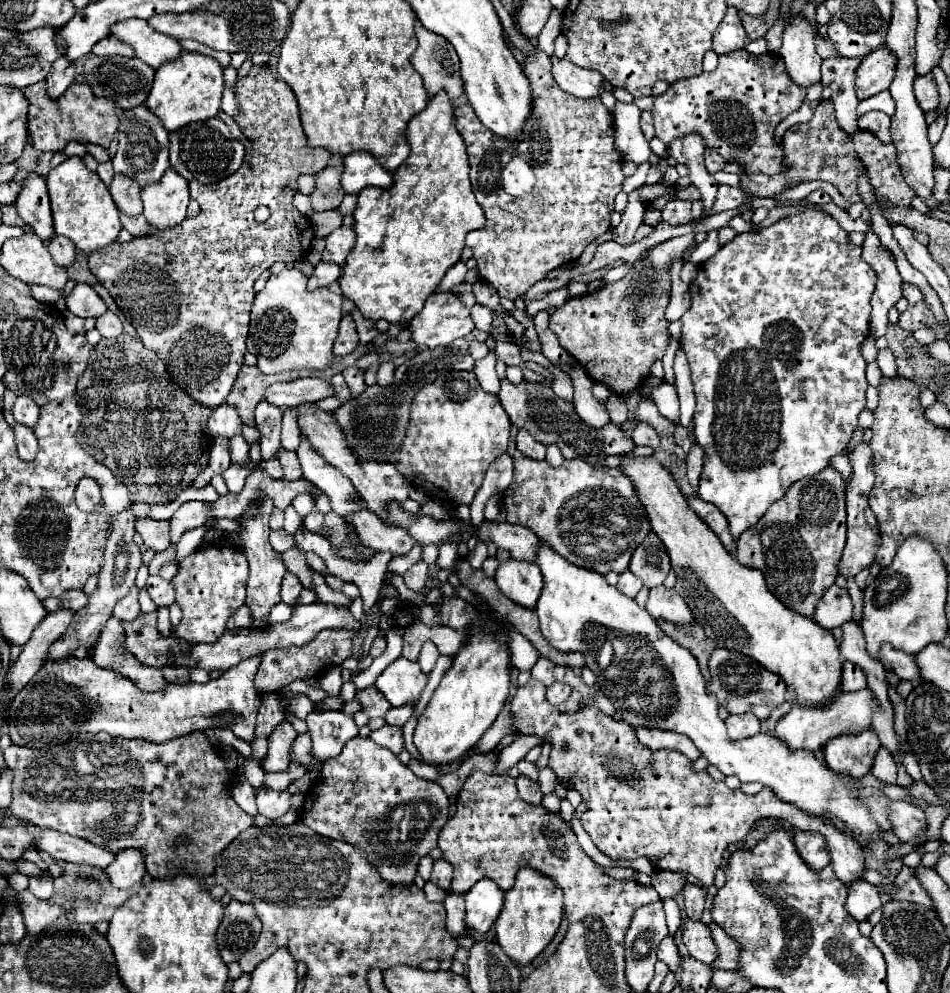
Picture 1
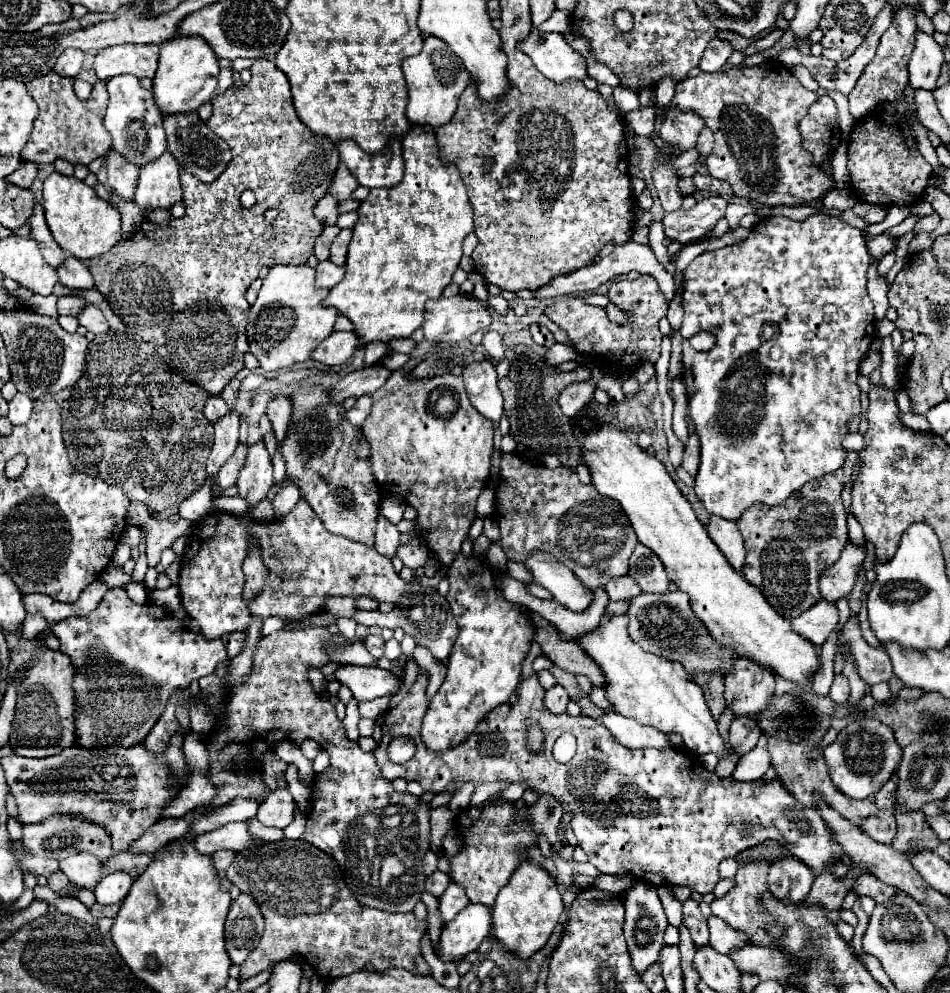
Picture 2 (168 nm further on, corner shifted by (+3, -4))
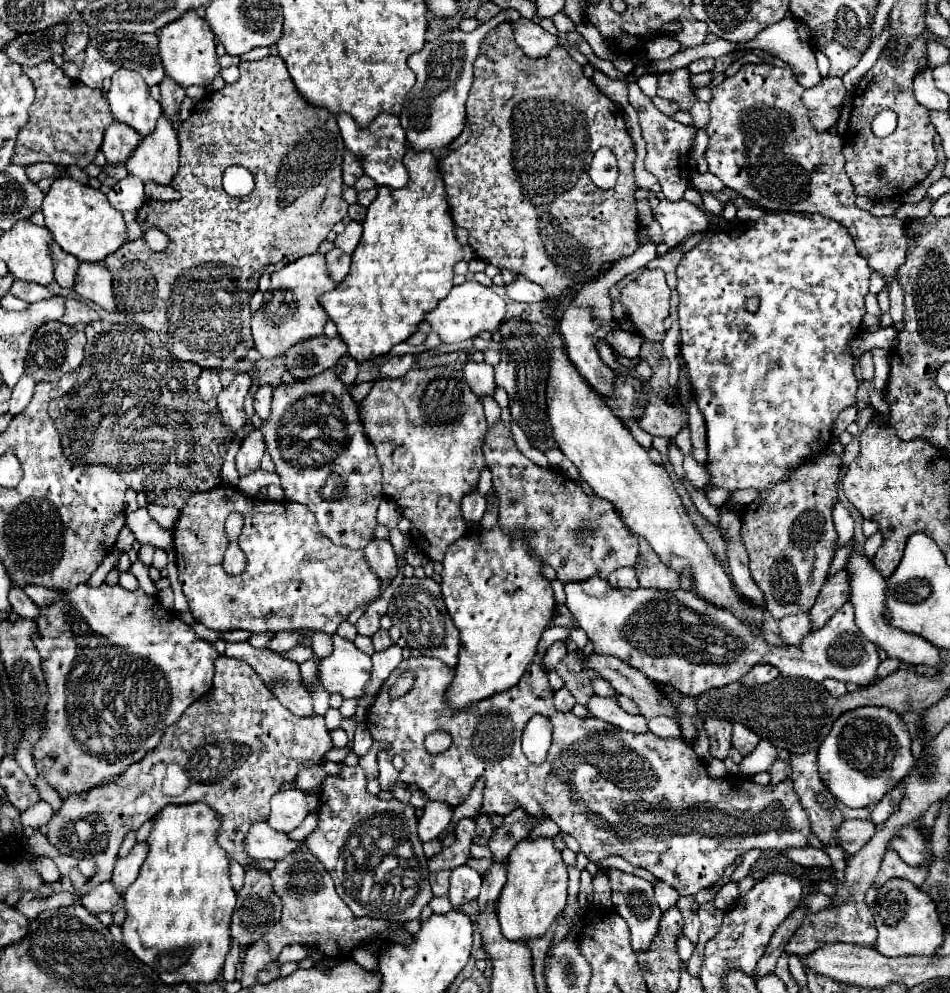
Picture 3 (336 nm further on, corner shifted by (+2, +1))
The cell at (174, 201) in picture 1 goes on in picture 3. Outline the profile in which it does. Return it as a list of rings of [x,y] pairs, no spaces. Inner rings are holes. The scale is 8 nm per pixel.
[[[160,115],[152,135],[142,137],[142,143],[128,157],[126,167],[130,175],[142,181],[156,181],[168,185],[178,171],[178,133],[170,119]]]

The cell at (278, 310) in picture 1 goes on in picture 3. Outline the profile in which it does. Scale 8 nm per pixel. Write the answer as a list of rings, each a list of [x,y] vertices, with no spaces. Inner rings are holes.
[[[316,251],[312,255],[304,255],[298,261],[282,267],[272,273],[272,285],[264,293],[262,307],[252,315],[252,339],[254,347],[262,357],[274,359],[284,355],[286,349],[296,345],[298,341],[318,337],[324,333],[324,325],[328,321],[326,311],[318,303],[318,295],[334,289],[336,283],[328,275],[324,253]]]

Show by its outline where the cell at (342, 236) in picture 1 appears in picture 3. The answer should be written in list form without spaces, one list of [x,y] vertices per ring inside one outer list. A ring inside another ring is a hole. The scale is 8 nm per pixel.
[[[350,221],[350,223],[346,225],[344,233],[340,233],[340,235],[334,239],[334,245],[336,245],[338,249],[342,249],[344,253],[352,253],[352,251],[356,249],[360,237],[362,237],[362,225],[360,225],[358,221]]]

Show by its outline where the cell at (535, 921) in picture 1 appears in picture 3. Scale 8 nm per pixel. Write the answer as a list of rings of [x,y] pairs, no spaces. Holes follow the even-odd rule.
[[[550,837],[522,839],[508,857],[508,881],[496,903],[502,935],[508,941],[528,941],[544,935],[566,905],[566,887],[568,869],[554,841]]]

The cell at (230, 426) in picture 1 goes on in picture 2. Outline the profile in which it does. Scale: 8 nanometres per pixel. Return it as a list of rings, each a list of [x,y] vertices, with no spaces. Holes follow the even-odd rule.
[[[209,396],[207,404],[205,404],[205,418],[209,422],[217,422],[219,418],[223,418],[223,414],[229,412],[229,406],[221,400],[221,396]]]

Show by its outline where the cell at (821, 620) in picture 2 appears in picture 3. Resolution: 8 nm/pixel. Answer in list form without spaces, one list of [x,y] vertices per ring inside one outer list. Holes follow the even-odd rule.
[[[788,615],[784,619],[780,619],[778,627],[780,627],[780,639],[788,645],[796,645],[800,643],[808,633],[810,633],[810,615]]]

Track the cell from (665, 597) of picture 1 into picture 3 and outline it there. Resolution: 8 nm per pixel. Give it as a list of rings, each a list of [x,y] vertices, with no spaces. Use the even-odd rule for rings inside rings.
[[[592,577],[582,583],[566,583],[566,607],[572,611],[574,619],[586,631],[588,639],[594,643],[594,653],[612,655],[628,663],[630,667],[642,671],[656,685],[676,687],[684,695],[700,695],[712,687],[726,687],[728,683],[740,681],[754,665],[768,663],[780,671],[784,677],[802,677],[816,683],[824,679],[836,679],[844,683],[856,683],[860,687],[870,685],[876,679],[876,669],[880,665],[878,647],[864,639],[854,623],[854,609],[846,603],[820,631],[810,633],[800,641],[800,645],[776,647],[768,645],[764,637],[754,633],[748,623],[732,615],[724,607],[714,607],[694,591],[660,591],[660,589],[614,589],[608,581]]]

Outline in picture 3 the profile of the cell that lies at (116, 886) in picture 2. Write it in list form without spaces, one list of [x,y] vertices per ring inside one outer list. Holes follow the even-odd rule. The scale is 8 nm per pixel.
[[[106,881],[106,883],[94,887],[92,891],[88,891],[88,895],[82,897],[82,905],[96,915],[102,911],[112,911],[112,907],[118,903],[118,899],[120,899],[120,895],[116,893],[114,885],[110,881]]]

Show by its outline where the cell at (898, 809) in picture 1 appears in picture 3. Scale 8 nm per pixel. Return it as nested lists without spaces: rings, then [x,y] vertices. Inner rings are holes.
[[[844,821],[838,829],[836,829],[836,837],[838,837],[838,847],[842,847],[848,855],[854,855],[856,851],[860,851],[876,833],[876,825],[872,821]]]

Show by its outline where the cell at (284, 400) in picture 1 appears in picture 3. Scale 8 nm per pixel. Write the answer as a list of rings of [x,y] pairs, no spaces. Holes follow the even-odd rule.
[[[400,355],[400,357],[390,357],[382,367],[380,373],[382,377],[394,379],[394,377],[402,377],[406,371],[410,371],[414,365],[414,355]]]

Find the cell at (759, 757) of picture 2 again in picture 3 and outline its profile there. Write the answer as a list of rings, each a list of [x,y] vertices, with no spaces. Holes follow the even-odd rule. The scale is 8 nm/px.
[[[762,739],[756,745],[756,749],[742,759],[742,763],[740,763],[740,775],[742,777],[754,777],[756,773],[768,771],[774,761],[776,761],[776,747],[772,743],[766,743]]]

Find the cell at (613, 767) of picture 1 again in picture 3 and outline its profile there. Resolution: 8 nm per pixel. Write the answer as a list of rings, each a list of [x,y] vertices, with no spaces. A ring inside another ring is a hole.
[[[420,655],[404,659],[384,681],[380,695],[366,715],[366,727],[372,739],[388,741],[392,745],[390,751],[378,751],[378,783],[382,791],[390,791],[398,783],[416,785],[430,801],[442,801],[456,809],[468,799],[476,779],[482,777],[484,799],[478,815],[504,817],[516,807],[522,807],[534,817],[544,815],[564,833],[572,835],[590,861],[598,863],[610,855],[620,855],[634,867],[648,869],[660,881],[672,885],[680,895],[696,895],[702,887],[714,885],[722,877],[722,871],[750,849],[784,851],[808,845],[808,835],[812,835],[808,815],[788,781],[768,789],[746,777],[726,777],[720,781],[710,779],[704,763],[682,739],[664,739],[654,733],[626,733],[594,717],[580,719],[574,713],[558,713],[552,703],[554,691],[548,683],[548,673],[538,663],[528,667],[516,687],[504,691],[504,695],[492,695],[492,699],[474,703],[468,711],[448,711],[448,703],[444,703],[444,689],[452,683],[452,675],[454,669],[444,665],[440,659]],[[406,669],[416,673],[412,691],[402,699],[390,699],[390,687]],[[534,715],[544,715],[552,721],[552,745],[546,761],[540,765],[530,763],[520,747],[524,725]],[[436,729],[446,729],[452,735],[452,747],[440,755],[430,755],[424,747],[424,739]],[[396,753],[404,759],[400,771],[392,765]]]

